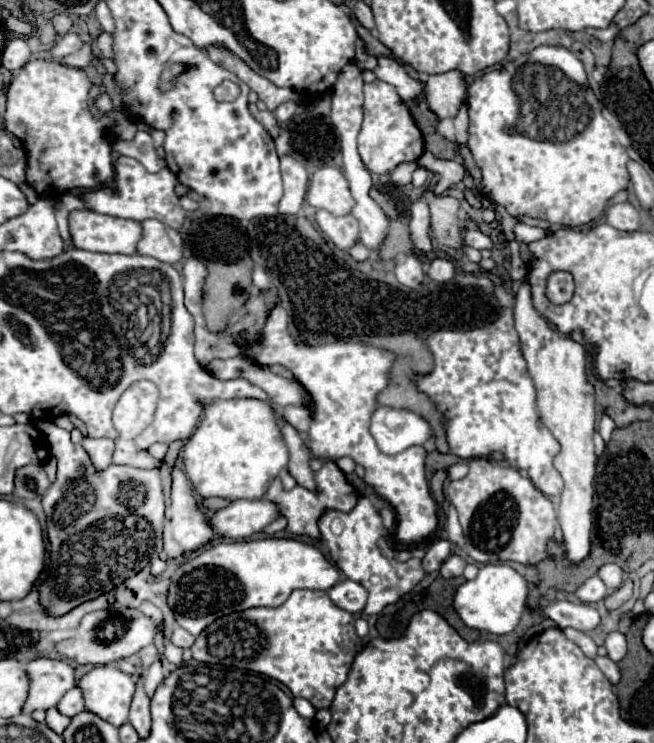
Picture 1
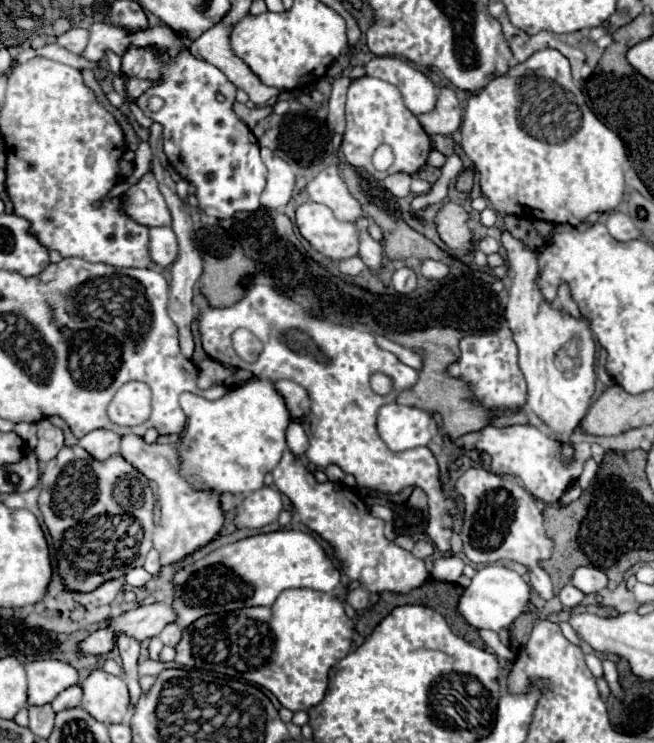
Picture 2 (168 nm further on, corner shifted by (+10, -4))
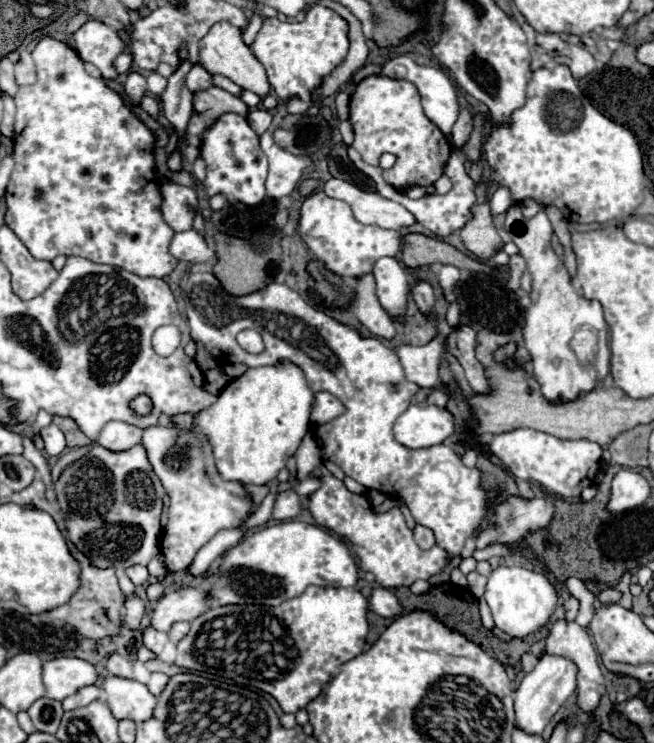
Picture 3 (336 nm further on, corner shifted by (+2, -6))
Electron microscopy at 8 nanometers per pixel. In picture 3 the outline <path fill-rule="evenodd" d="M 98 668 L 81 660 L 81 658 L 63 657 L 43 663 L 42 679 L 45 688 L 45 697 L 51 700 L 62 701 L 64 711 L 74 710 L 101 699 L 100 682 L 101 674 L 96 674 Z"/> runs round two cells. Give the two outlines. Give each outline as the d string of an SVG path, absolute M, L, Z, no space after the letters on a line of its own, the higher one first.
M63 657L43 663L42 679L45 697L63 701L84 686L97 685L98 668L81 658Z
M99 685L84 686L76 693L68 696L62 701L64 711L74 710L101 699L101 688Z

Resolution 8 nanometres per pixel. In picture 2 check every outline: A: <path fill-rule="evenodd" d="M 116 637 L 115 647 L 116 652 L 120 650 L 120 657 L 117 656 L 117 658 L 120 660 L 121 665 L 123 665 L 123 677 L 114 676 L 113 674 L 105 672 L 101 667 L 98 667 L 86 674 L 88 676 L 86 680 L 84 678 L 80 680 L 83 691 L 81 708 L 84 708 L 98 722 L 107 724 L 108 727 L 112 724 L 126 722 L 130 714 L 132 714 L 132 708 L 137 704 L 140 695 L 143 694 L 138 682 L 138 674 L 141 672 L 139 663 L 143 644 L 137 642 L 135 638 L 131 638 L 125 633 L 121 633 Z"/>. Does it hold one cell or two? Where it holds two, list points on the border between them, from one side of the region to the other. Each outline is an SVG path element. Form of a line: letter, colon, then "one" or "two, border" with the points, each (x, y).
A: two, border (123, 677), (130, 699), (128, 703), (132, 707)

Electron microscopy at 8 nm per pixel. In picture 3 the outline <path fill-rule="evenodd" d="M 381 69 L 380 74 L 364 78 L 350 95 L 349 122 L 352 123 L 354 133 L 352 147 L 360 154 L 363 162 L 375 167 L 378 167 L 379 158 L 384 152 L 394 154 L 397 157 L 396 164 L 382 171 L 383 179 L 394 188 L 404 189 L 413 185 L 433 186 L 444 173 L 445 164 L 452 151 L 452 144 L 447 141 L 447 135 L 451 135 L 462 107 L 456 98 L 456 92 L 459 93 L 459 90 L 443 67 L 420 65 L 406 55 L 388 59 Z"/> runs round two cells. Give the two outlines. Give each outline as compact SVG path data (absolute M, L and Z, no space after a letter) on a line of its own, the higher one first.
M398 55L388 59L381 67L381 76L387 78L406 80L416 86L417 92L421 96L421 105L424 109L426 117L432 121L444 135L451 135L451 130L459 116L459 111L462 104L458 104L456 92L459 93L454 81L447 75L447 72L440 66L420 65L411 60L411 57L406 55Z
M380 74L371 75L356 85L349 105L349 122L354 133L352 147L363 162L378 167L379 158L384 152L397 157L393 167L382 171L382 177L388 184L397 189L413 185L428 187L442 176L452 144L447 141L447 135L424 114L421 96L414 84Z

